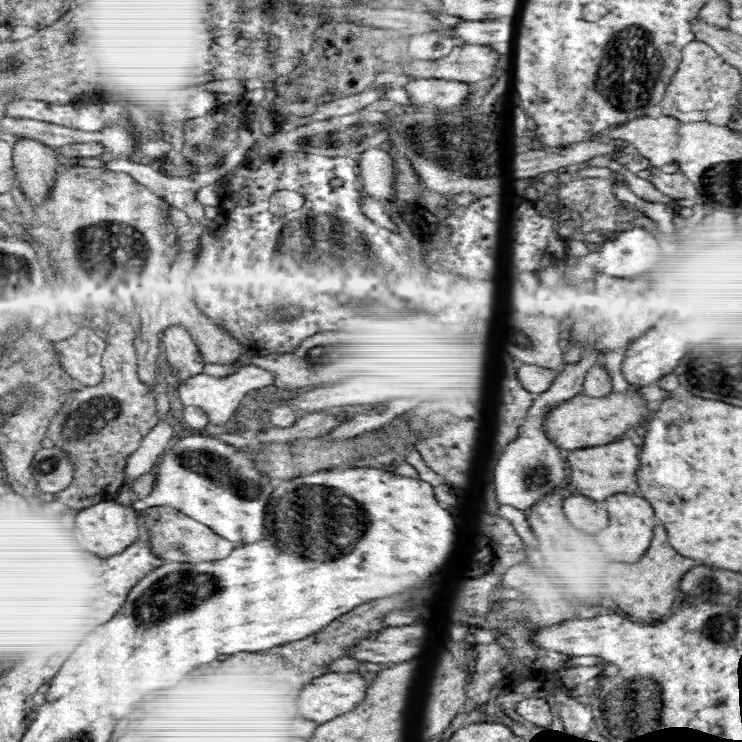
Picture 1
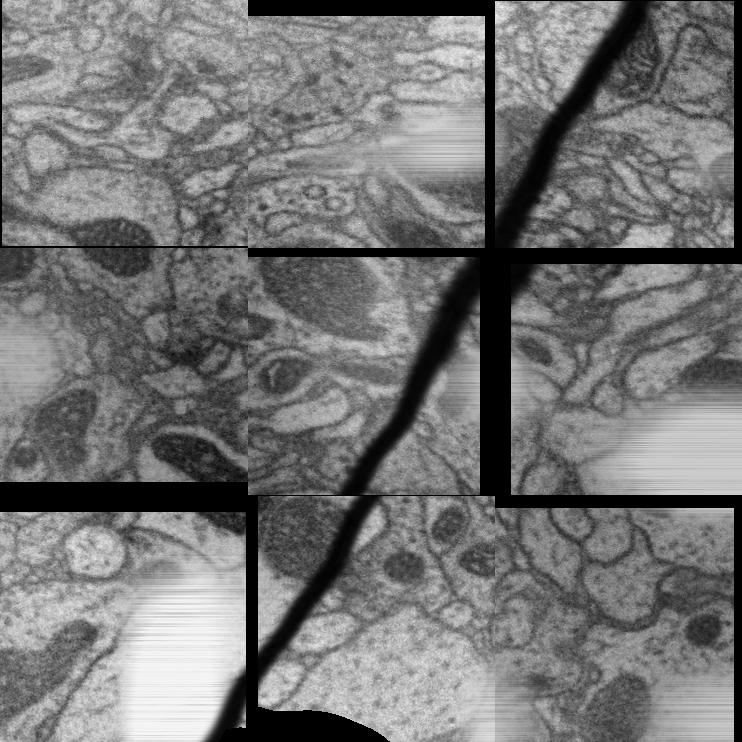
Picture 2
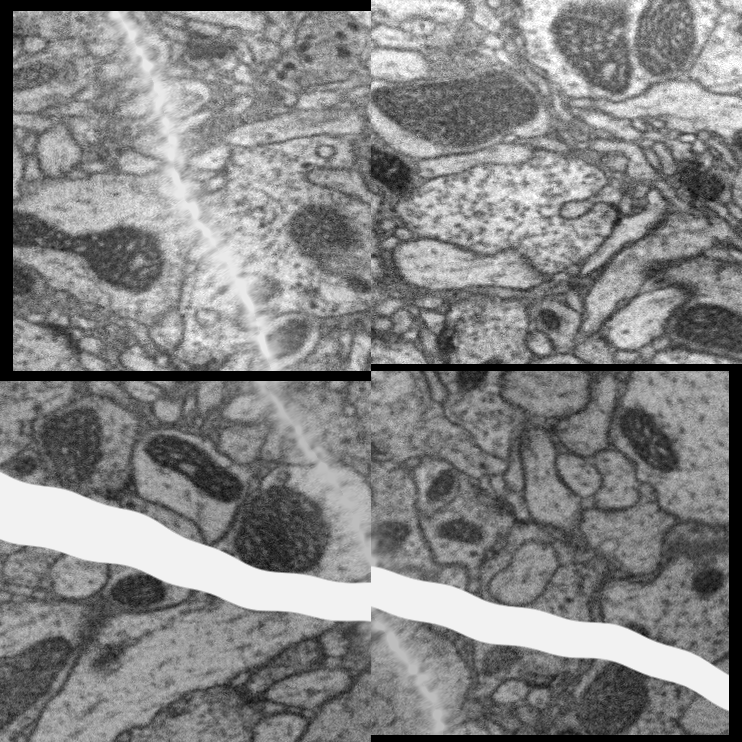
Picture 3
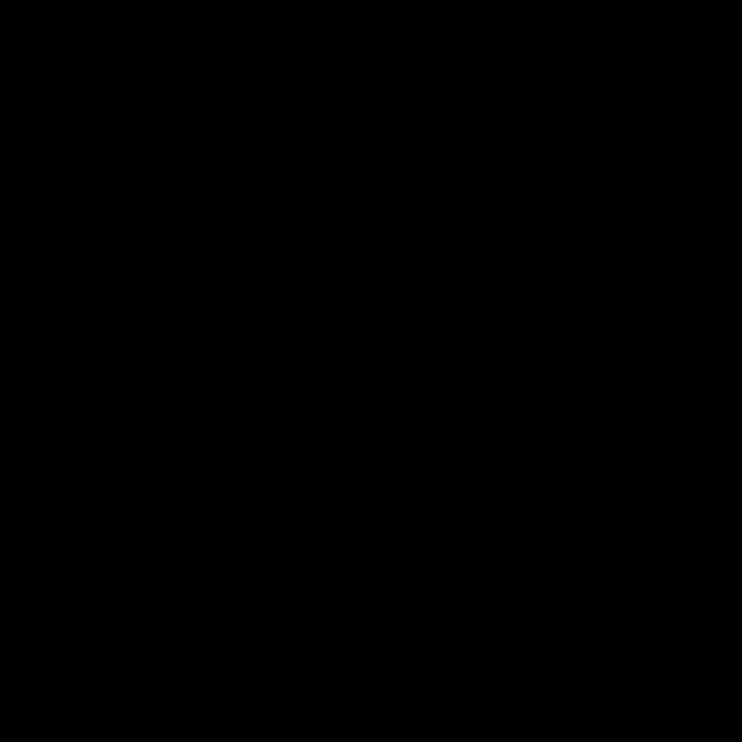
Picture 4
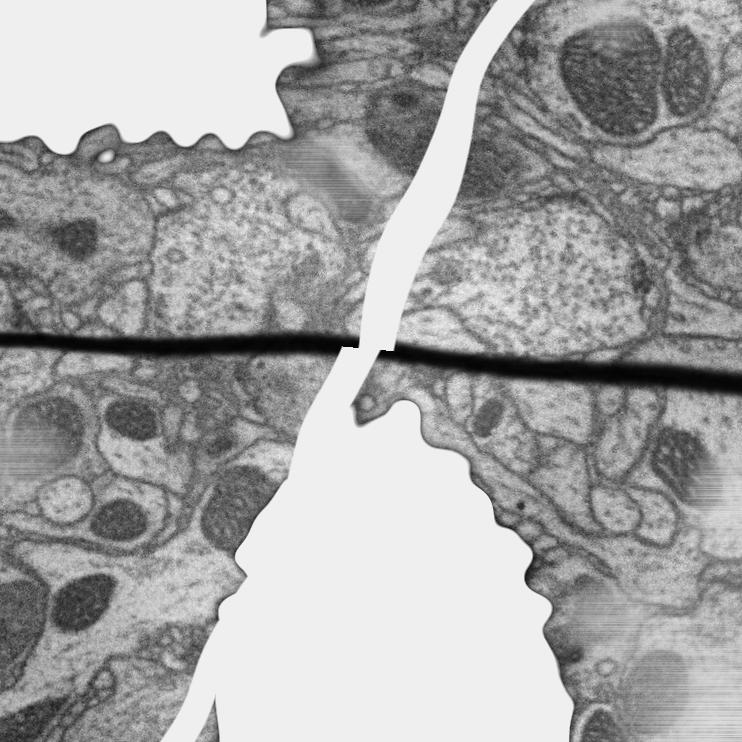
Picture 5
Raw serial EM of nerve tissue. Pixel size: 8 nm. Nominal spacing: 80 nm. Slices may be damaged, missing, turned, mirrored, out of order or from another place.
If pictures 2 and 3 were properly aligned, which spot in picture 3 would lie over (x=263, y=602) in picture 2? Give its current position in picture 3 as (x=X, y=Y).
(x=229, y=629)

